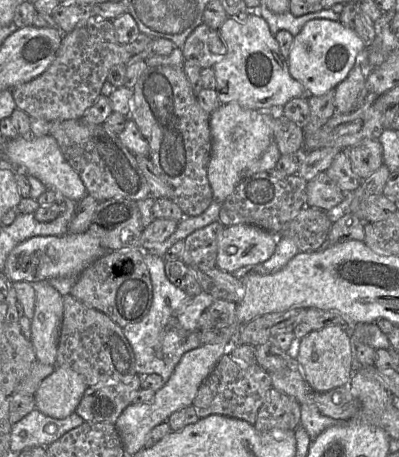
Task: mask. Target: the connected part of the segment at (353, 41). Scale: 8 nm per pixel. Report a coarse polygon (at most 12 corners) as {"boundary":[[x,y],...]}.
{"boundary":[[313,19],[293,37],[288,70],[322,96],[360,62],[363,41]]}

